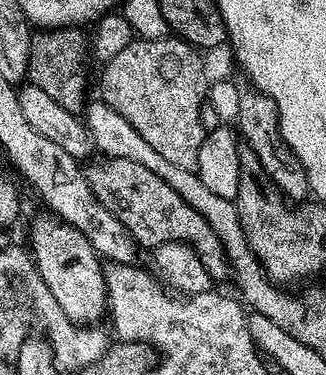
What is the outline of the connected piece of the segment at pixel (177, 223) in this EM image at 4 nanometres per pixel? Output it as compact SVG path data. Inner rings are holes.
M104 157L99 161L101 163L94 164L92 168L89 166L86 171L94 197L107 211L114 213L118 221L122 221L129 235L141 248L155 249L168 242L187 243L193 252L200 255L213 280L229 278L230 264L224 246L214 229L210 229L206 217L178 193L174 193L174 189L170 189L170 185L166 185L158 173L150 173L146 165L125 159Z

